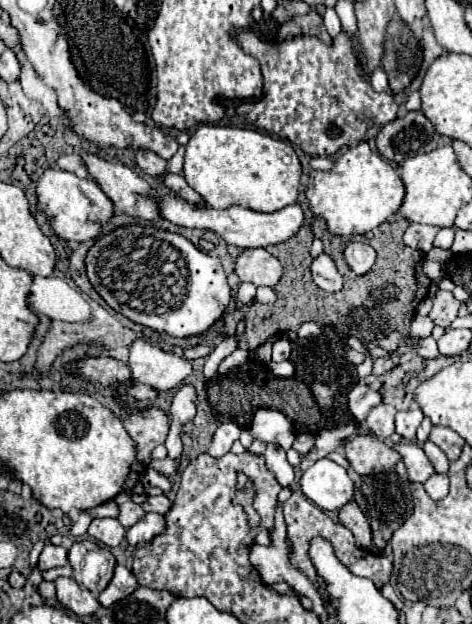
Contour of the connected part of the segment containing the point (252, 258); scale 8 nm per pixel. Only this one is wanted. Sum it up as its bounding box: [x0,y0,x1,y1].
[235,249,283,287]

